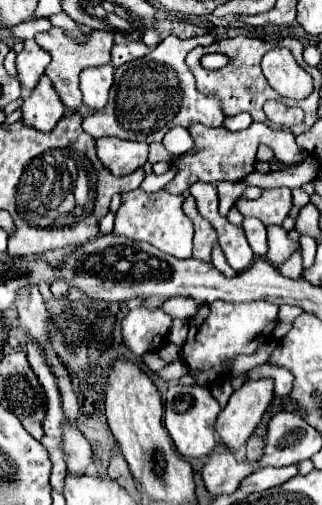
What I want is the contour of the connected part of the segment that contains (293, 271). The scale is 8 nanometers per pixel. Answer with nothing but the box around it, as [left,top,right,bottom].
[279,251,303,279]

